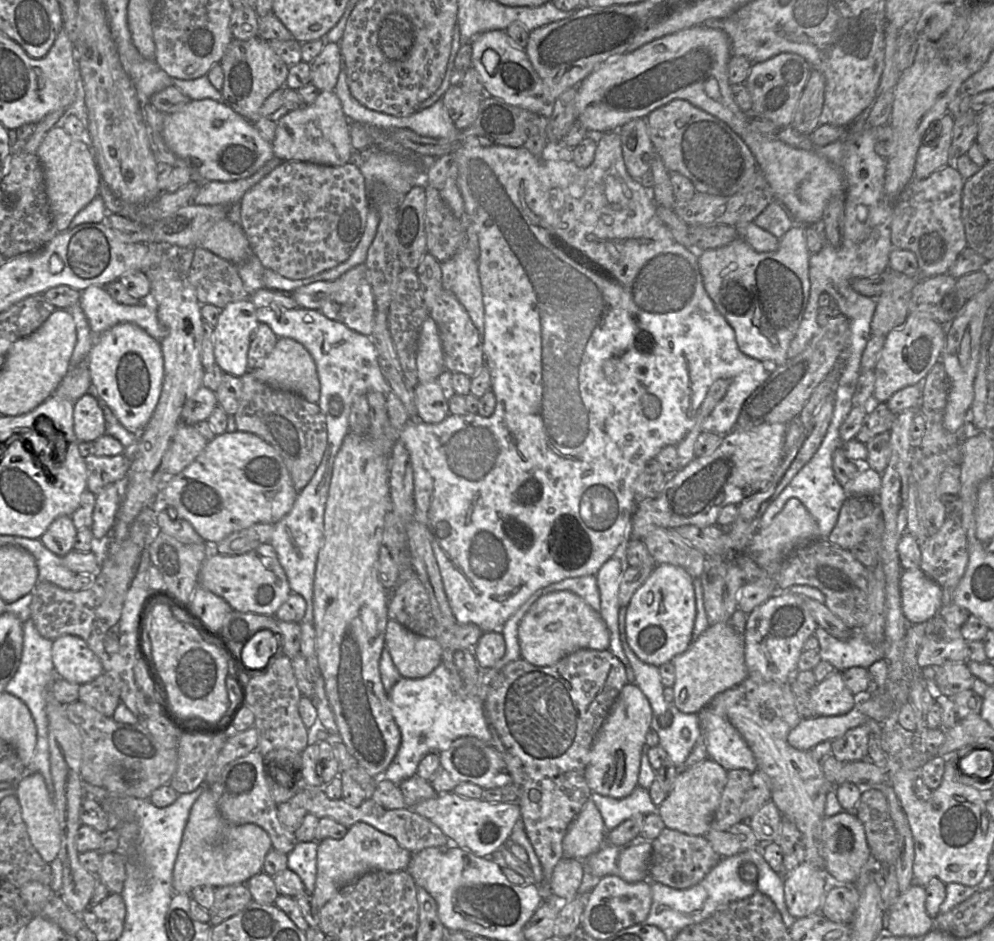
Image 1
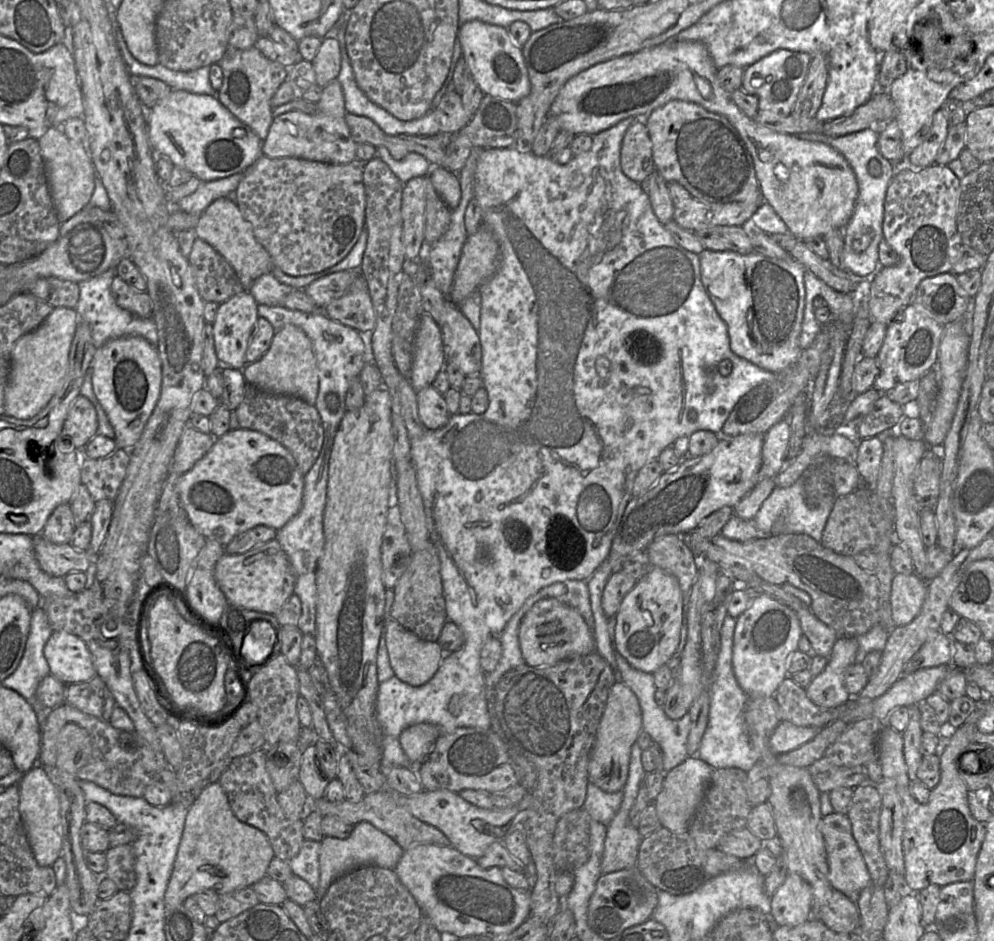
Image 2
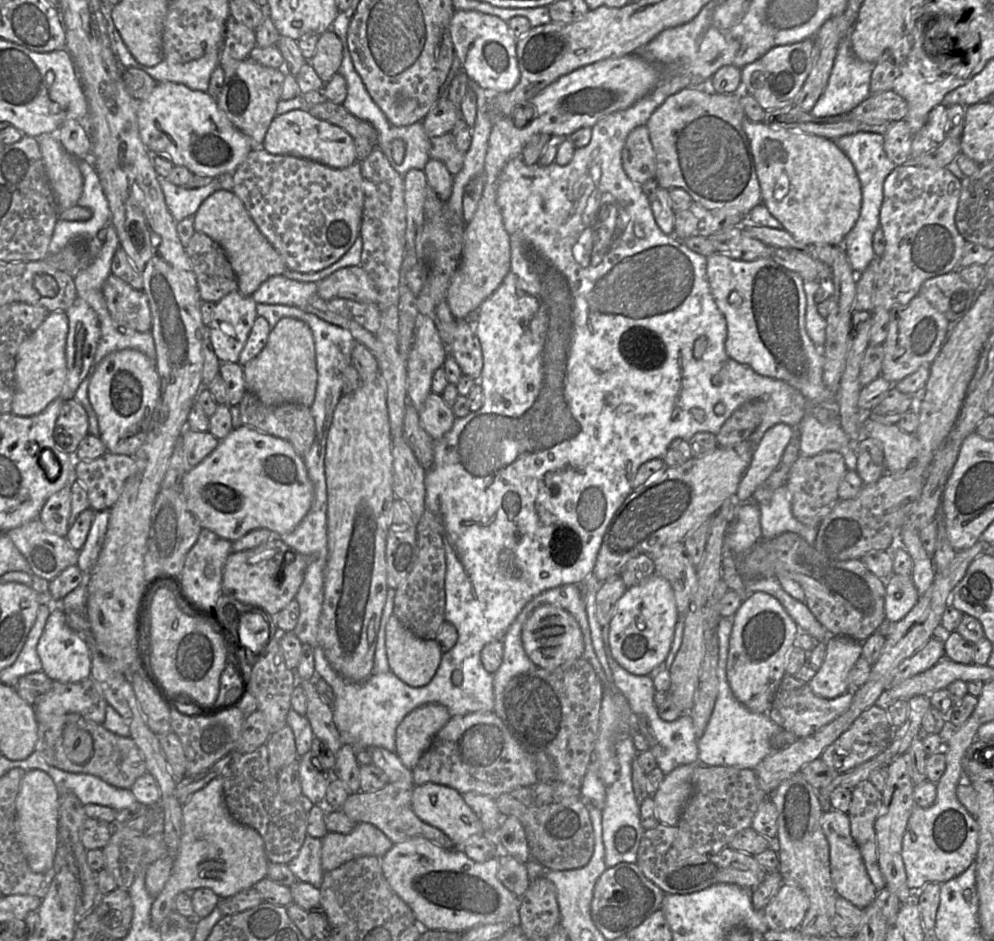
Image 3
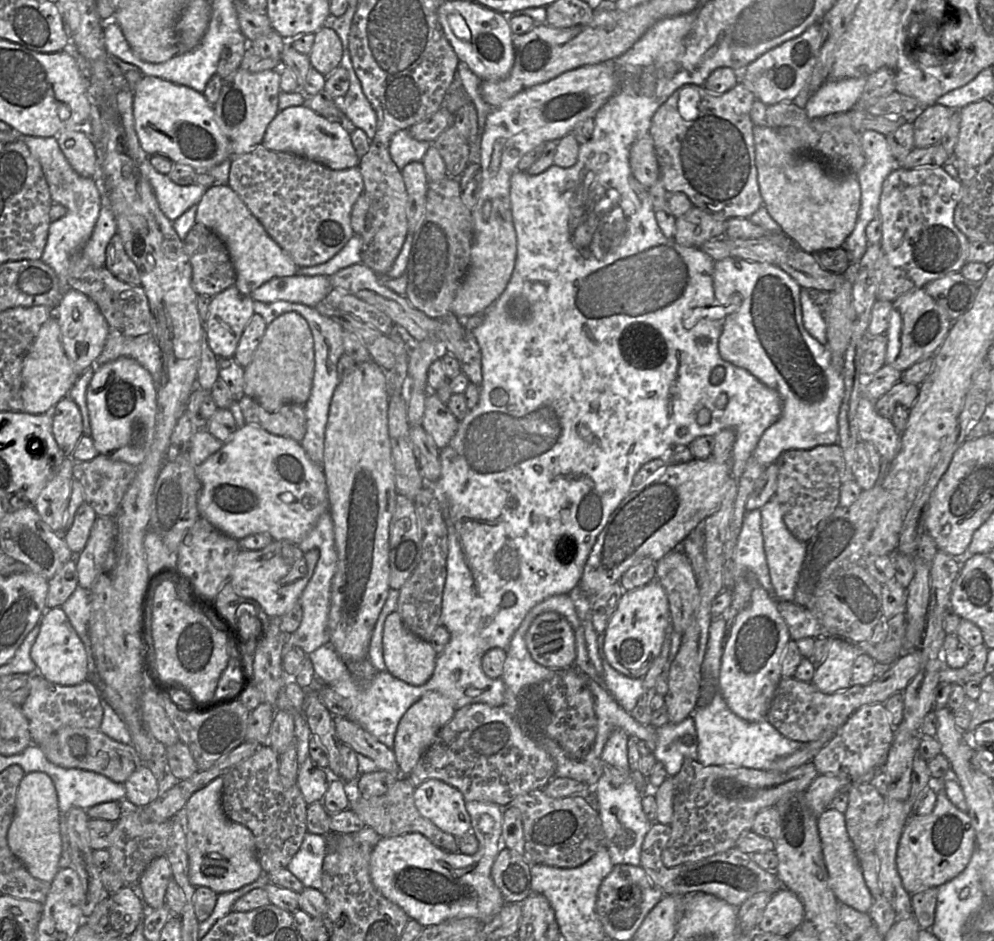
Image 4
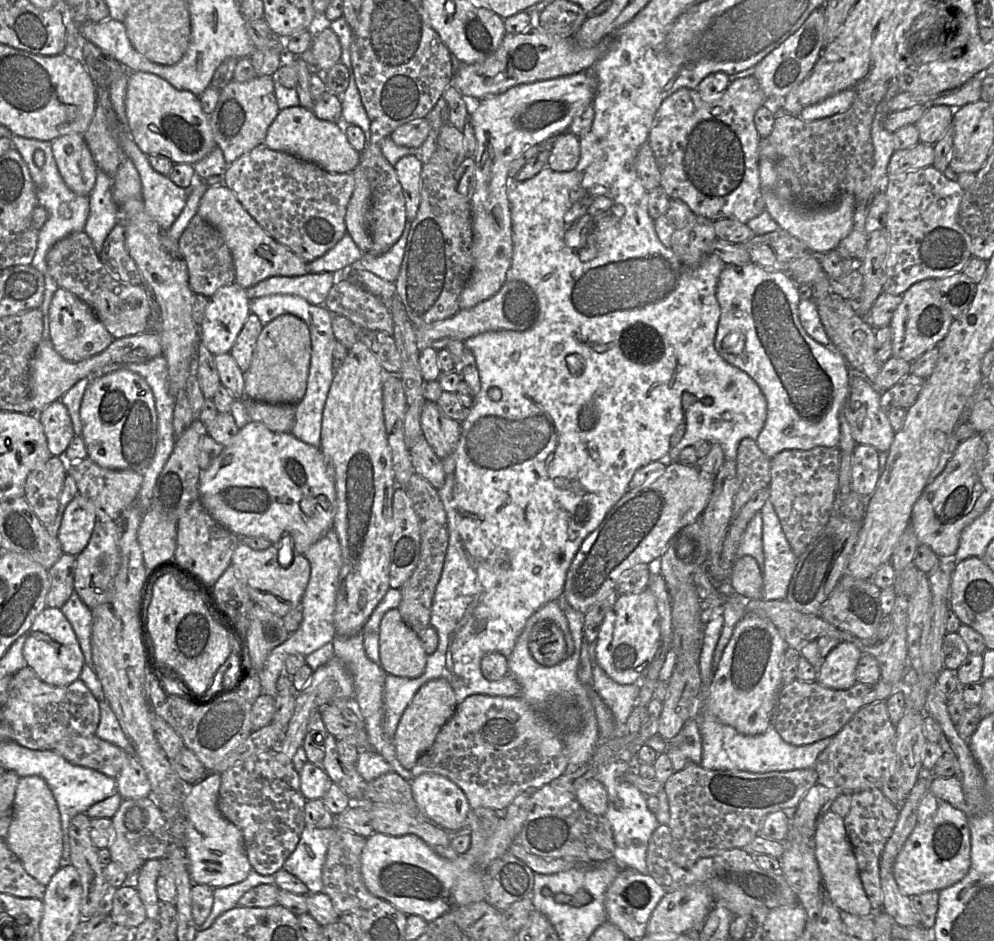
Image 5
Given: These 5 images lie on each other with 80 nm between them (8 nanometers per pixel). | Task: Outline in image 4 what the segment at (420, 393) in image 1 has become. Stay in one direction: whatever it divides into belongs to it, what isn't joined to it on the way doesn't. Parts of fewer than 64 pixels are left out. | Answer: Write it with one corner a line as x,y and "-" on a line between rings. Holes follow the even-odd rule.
429,392
421,425
440,450
448,445
457,432
459,421
434,392

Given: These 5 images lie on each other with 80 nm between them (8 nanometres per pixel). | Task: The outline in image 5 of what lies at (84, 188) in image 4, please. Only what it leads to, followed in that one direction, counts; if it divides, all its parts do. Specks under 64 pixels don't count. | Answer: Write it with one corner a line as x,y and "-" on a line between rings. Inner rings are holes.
12,136
13,147
20,153
27,164
30,176
37,188
38,206
44,207
48,213
48,218
44,225
38,230
38,243
35,255
30,265
40,271
43,275
48,274
45,256
50,247
63,237
79,231
84,231
89,215
89,196
82,196
74,193
65,184
61,177
52,152
52,142
42,141
21,136
-
41,150
45,160
42,166
37,166
34,162
34,153

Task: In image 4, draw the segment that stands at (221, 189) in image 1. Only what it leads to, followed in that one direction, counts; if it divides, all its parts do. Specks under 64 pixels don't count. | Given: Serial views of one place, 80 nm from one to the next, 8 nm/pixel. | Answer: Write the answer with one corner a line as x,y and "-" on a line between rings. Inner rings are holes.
149,159
139,165
139,173
149,181
161,211
172,222
197,205
207,189
196,183
187,186
174,183
168,175
155,170

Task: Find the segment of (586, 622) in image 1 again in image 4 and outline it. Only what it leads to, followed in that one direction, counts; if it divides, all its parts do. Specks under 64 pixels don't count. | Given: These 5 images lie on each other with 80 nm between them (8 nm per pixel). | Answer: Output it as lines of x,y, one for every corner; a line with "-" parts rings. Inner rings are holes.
555,611
544,612
532,621
526,644
531,657
542,666
551,669
574,666
575,631
567,619

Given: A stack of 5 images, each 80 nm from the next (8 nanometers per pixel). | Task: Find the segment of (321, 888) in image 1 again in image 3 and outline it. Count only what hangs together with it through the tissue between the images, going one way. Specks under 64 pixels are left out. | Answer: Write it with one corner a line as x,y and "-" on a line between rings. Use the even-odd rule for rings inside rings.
359,823
348,834
327,832
322,838
321,866
324,872
361,856
381,858
393,846
386,835
369,823

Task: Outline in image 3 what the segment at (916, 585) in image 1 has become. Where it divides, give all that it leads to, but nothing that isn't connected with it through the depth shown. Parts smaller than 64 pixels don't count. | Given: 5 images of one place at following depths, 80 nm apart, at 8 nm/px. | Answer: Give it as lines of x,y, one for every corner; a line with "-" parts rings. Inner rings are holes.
892,574
885,583
884,613
888,622
903,619
917,604
920,595
912,577

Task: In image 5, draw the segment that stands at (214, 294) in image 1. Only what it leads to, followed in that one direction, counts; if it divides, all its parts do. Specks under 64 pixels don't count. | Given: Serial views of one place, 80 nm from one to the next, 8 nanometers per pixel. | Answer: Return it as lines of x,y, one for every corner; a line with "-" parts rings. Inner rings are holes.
198,214
180,236
178,248
187,264
189,286
194,293
211,297
219,288
235,281
233,257
222,235

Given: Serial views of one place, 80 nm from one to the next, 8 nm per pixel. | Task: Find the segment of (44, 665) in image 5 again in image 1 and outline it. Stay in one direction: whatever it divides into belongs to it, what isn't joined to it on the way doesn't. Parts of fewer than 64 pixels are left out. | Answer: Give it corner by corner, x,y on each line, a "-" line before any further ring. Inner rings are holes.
64,635
55,639
52,660
56,675
74,684
87,684
104,673
99,658
78,636

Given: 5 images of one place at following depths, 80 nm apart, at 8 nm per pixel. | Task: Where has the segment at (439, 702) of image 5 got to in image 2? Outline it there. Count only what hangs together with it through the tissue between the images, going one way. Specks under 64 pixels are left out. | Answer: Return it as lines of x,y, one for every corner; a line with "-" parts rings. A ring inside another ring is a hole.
419,723
404,729
399,736
399,743
411,765
415,765
427,757
440,735
436,725

